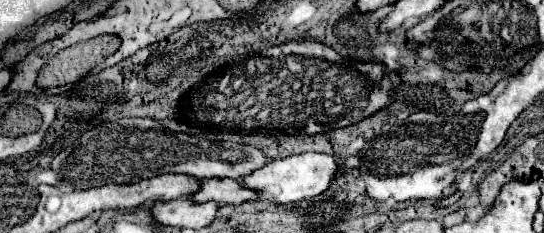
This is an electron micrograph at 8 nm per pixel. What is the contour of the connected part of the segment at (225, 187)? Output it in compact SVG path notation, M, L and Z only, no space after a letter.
M230 178L202 180L202 188L198 188L194 196L190 196L190 200L198 200L198 202L214 200L218 204L240 204L240 202L256 200L256 198L258 198L256 190L248 190Z

